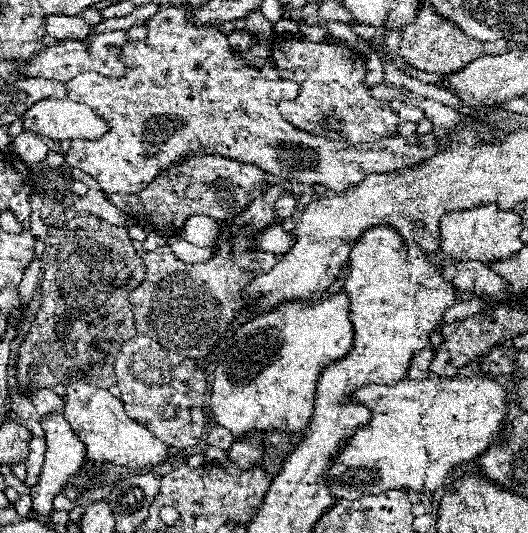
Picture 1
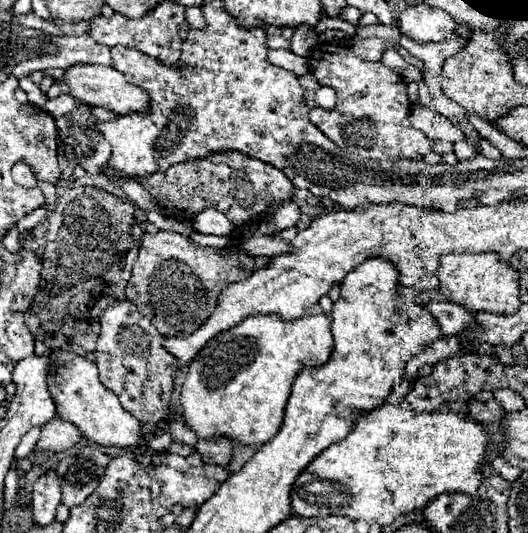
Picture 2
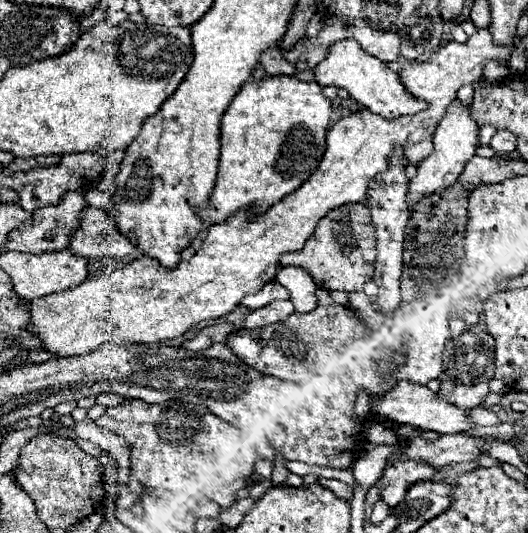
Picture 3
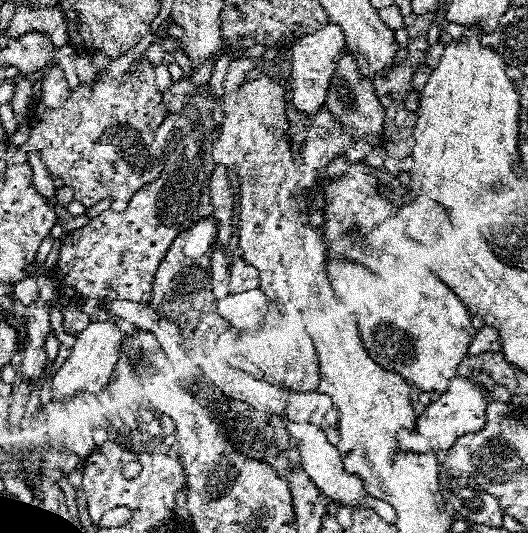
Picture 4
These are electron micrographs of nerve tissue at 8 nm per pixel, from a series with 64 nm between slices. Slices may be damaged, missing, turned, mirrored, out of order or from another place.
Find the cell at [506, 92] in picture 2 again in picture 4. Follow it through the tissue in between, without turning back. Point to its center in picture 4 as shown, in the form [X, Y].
[110, 19]

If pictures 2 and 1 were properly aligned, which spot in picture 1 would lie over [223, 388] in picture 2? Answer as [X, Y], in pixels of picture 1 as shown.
[248, 393]

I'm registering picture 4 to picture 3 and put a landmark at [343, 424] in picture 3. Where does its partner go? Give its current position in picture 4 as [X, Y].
[88, 291]

